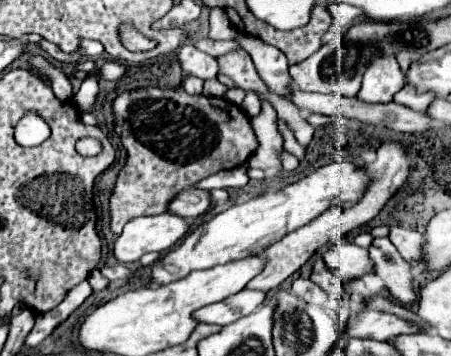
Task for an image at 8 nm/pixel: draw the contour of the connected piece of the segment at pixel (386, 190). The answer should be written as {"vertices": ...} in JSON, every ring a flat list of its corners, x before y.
{"vertices":[[384,143,378,147,378,155,374,163,368,163,364,167,364,173,370,177,368,187,364,189,362,197,348,209,342,209,338,205,330,207,328,211,324,211,322,215,318,215,316,219,312,219,308,225,288,233,286,237,282,237,280,241,276,241,274,245,270,245,268,249,264,249,258,257,266,259,266,267,248,281,248,289,260,289,260,291,272,291,278,289,282,285,284,279,288,279,294,271,298,271,312,255,314,251,318,251,322,245,342,239,346,233,350,233,352,229,368,223,370,219,374,219,378,215,378,211,384,207,384,203,404,185,406,177,408,177,408,169,410,169,410,161,402,149,400,143]]}

